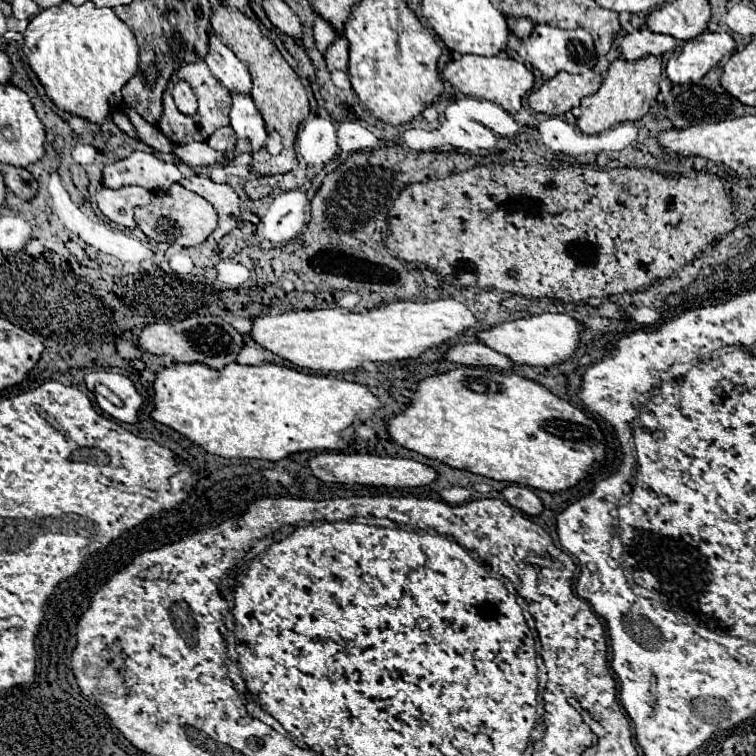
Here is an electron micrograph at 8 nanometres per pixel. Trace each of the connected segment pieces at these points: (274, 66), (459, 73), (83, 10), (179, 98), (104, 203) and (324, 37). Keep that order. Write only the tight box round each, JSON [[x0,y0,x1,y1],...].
[[211,1,309,175],[443,55,533,113],[23,1,137,123],[173,81,197,115],[95,185,151,229],[313,17,335,53]]

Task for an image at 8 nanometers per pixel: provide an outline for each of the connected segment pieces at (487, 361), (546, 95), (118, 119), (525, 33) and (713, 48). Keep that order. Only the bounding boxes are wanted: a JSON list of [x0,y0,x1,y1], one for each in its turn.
[[447,343,515,369],[529,71,601,115],[111,111,137,139],[511,17,533,39],[667,31,735,83]]

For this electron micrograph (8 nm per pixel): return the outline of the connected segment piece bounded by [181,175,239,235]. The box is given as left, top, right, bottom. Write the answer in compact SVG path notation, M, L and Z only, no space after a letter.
M193 175L189 179L181 179L181 185L189 191L195 191L197 195L205 197L219 215L219 229L217 235L227 235L239 221L239 197L237 193L225 183L213 183L207 177L201 175Z

